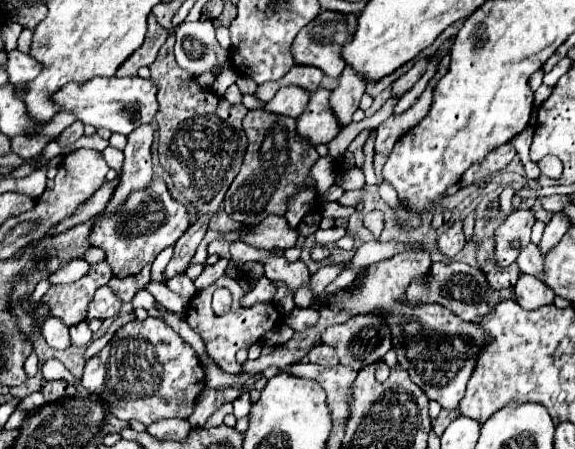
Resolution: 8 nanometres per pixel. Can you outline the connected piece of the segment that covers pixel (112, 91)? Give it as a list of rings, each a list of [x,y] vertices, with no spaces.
[[[92,77],[82,85],[70,81],[62,89],[58,89],[58,93],[54,93],[52,101],[60,107],[60,111],[74,113],[78,121],[94,125],[96,129],[104,127],[120,135],[130,135],[136,127],[150,123],[158,111],[156,85],[152,83],[152,79],[142,77]]]

